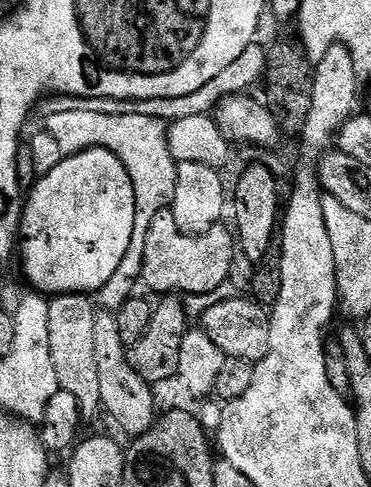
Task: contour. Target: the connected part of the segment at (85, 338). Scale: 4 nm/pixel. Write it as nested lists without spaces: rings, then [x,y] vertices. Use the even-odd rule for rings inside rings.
[[[60,293],[50,298],[49,342],[53,366],[57,371],[61,389],[77,399],[80,414],[91,417],[101,409],[101,386],[97,376],[97,350],[93,339],[93,323],[97,305],[82,293]]]

